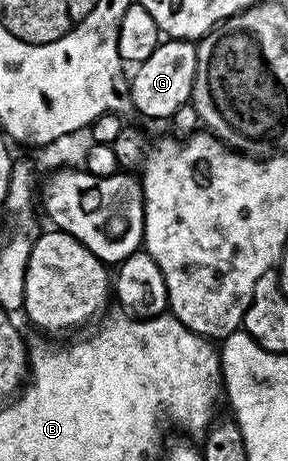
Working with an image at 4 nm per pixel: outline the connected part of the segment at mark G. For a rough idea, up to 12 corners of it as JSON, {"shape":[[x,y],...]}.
{"shape":[[160,41],[130,75],[131,105],[170,120],[190,103],[197,46]]}

